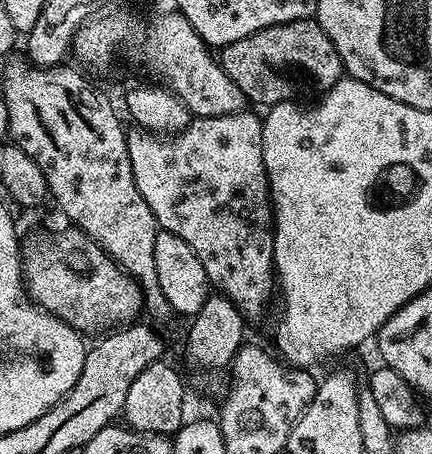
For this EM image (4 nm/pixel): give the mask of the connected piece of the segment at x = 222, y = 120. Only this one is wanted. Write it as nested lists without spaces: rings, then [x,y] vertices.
[[[244,108],[240,114],[230,114],[229,116],[192,117],[188,126],[181,132],[170,136],[150,134],[147,130],[138,128],[127,130],[127,147],[129,148],[131,167],[133,168],[133,180],[137,184],[137,192],[141,192],[145,204],[149,204],[156,222],[159,223],[159,229],[168,230],[177,236],[181,236],[181,240],[185,240],[185,244],[189,244],[189,248],[193,248],[193,252],[197,252],[197,260],[201,260],[201,268],[205,268],[205,276],[211,281],[212,287],[218,293],[224,294],[243,313],[244,319],[247,320],[261,317],[267,310],[267,301],[270,300],[271,294],[273,298],[277,290],[275,253],[273,252],[273,244],[275,243],[273,207],[271,204],[271,187],[267,185],[267,173],[265,172],[263,153],[261,152],[262,131],[263,124],[260,115],[258,113],[256,115],[250,114],[250,109],[247,108]]]

